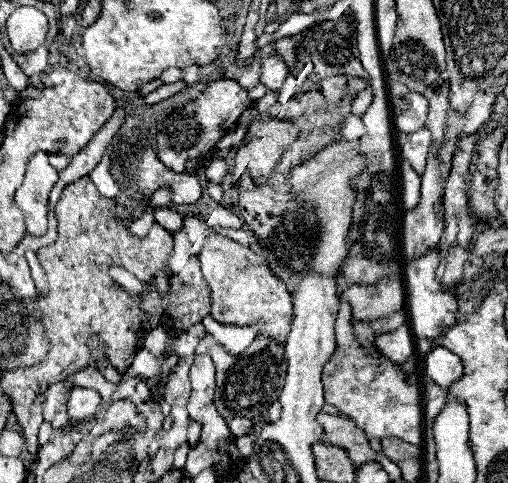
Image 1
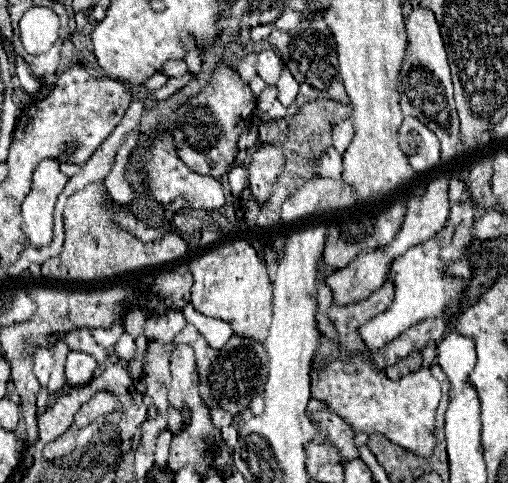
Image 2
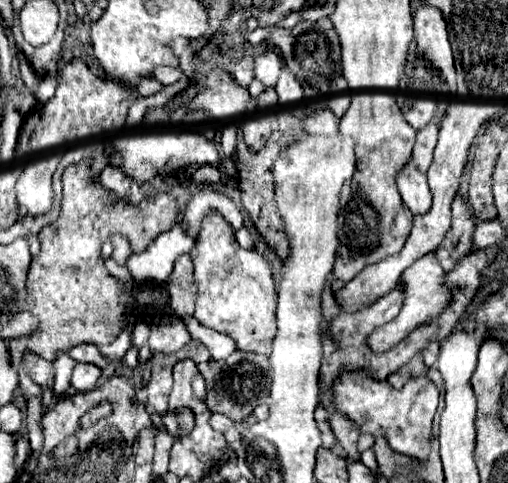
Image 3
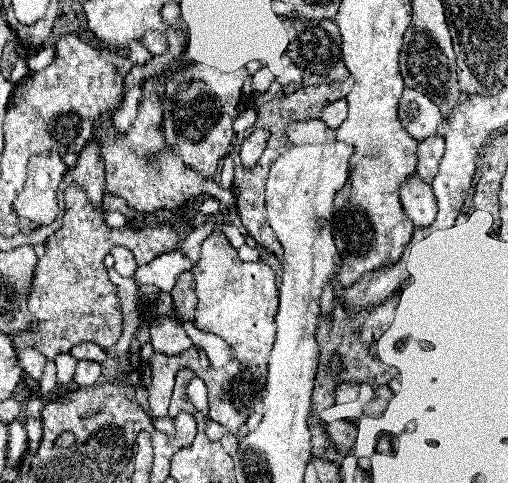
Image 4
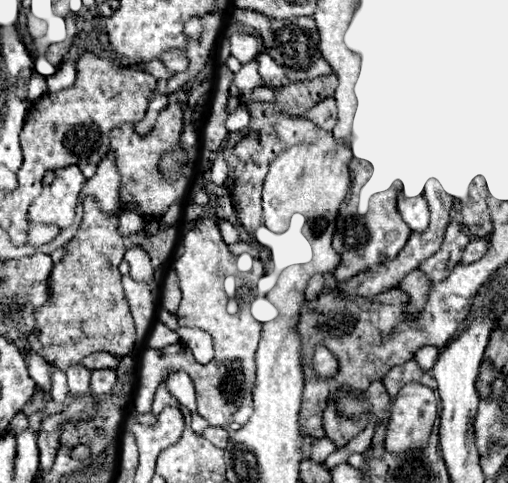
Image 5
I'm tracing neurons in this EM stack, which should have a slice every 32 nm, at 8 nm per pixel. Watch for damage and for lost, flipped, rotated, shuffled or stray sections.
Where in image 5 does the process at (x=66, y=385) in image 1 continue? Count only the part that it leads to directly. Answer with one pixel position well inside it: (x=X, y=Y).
(x=41, y=373)

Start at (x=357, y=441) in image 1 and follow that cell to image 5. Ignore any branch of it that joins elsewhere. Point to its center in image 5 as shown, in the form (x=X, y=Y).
(x=339, y=430)

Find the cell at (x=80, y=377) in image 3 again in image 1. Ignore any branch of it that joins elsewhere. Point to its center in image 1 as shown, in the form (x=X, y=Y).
(x=84, y=405)

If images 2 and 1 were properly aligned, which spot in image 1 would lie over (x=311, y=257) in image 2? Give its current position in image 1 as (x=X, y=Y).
(x=334, y=270)

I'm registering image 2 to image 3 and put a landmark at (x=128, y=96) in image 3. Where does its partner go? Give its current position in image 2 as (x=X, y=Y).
(x=130, y=90)

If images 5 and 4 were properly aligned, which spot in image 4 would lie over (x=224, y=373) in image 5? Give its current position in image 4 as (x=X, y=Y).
(x=237, y=379)

